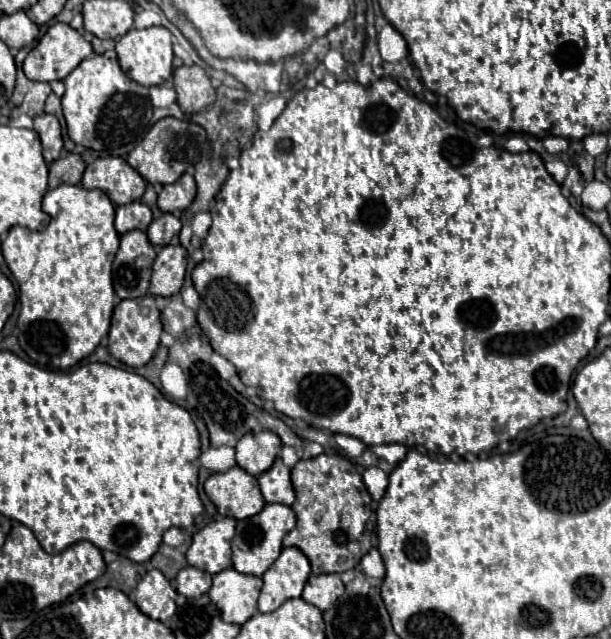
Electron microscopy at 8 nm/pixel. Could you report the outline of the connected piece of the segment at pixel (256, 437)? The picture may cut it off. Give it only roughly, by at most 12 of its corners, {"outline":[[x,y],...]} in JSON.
{"outline":[[269,430],[245,434],[237,464],[251,476],[271,468],[281,440]]}

